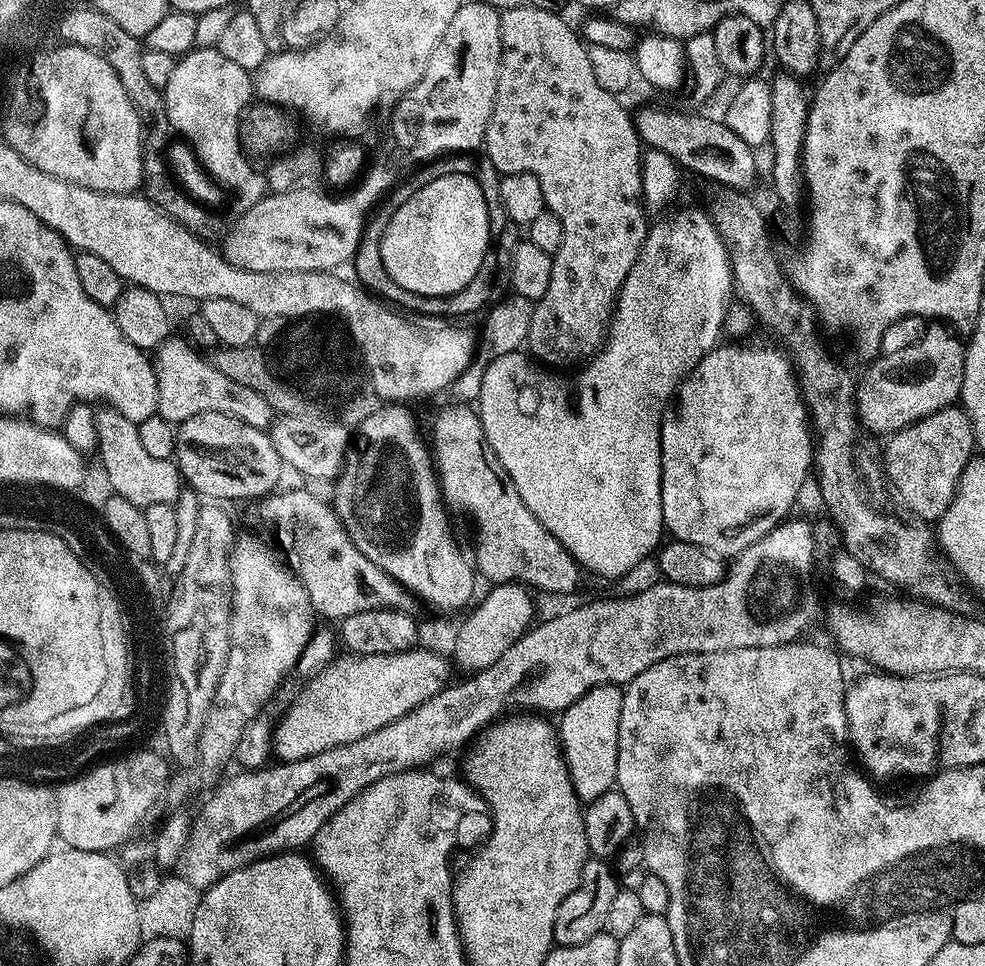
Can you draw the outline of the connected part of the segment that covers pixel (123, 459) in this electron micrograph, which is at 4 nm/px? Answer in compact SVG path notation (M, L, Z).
M101 407L95 409L96 443L98 459L104 465L109 479L108 488L139 508L154 504L175 505L182 487L182 477L175 459L163 460L149 455L142 446L137 424L114 407Z

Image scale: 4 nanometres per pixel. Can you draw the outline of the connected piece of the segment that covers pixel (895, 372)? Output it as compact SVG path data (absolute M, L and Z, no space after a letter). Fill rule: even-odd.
M928 328L920 340L871 361L868 373L859 377L854 393L861 425L867 431L869 428L872 432L891 434L955 405L964 386L964 350L965 345L954 333L944 328Z

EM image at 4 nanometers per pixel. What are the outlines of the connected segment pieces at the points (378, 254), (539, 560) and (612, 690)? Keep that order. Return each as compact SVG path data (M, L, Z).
M449 154L443 158L437 158L425 163L423 166L417 167L413 171L417 172L409 180L402 181L389 196L387 193L379 201L375 211L369 215L364 225L364 233L361 234L360 241L356 247L356 254L350 261L350 268L356 271L357 277L355 276L355 279L369 293L383 298L389 305L395 306L405 313L413 314L412 312L417 312L420 316L444 316L440 318L452 318L448 316L472 316L475 312L479 312L479 314L483 313L489 307L490 301L488 302L488 299L494 296L494 290L488 287L488 276L491 276L494 280L498 276L498 274L492 271L492 250L489 250L485 255L488 257L488 264L482 264L484 268L478 266L480 276L474 274L474 278L470 278L470 282L466 286L462 286L462 290L458 290L452 296L423 296L422 294L414 294L414 290L406 290L402 286L398 286L398 282L394 282L394 278L390 278L390 274L382 262L382 238L386 234L386 226L390 226L388 212L396 212L398 206L402 206L402 202L410 202L410 198L414 198L414 194L418 194L418 190L422 190L422 186L426 186L424 180L432 181L432 176L442 178L446 174L464 172L466 168L464 160L465 157L463 155Z
M458 407L462 408L446 409L436 420L437 455L434 458L438 463L438 483L443 499L449 505L465 508L476 519L474 564L479 575L496 584L523 582L544 592L574 591L580 584L581 565L562 542L530 514L510 474L506 474L484 437L479 415L468 409L471 407Z
M600 684L563 709L558 723L558 739L572 786L581 802L592 801L613 791L618 770L618 718L622 718L624 688Z

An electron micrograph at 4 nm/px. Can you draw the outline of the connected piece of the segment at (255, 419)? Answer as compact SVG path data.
M169 338L155 349L154 367L160 390L159 415L173 426L178 426L183 420L194 418L194 414L213 412L233 416L255 428L271 429L274 408L267 398L250 386L242 386L242 382L226 378L222 370L213 366L211 359L204 357L203 360L199 356L201 353L187 339L184 340Z

